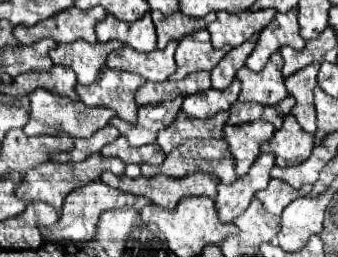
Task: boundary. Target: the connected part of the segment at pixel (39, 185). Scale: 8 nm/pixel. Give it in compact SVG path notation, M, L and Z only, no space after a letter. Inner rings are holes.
M95 153L91 157L87 157L83 163L43 163L31 171L27 171L27 175L23 177L23 187L19 187L19 199L31 203L31 201L45 201L49 203L51 207L55 207L57 211L61 211L63 207L63 201L65 197L85 185L85 183L91 183L91 181L97 181L101 177L103 171L111 171L115 175L123 175L125 173L125 163L121 159L109 159L109 157L103 157L101 153Z

